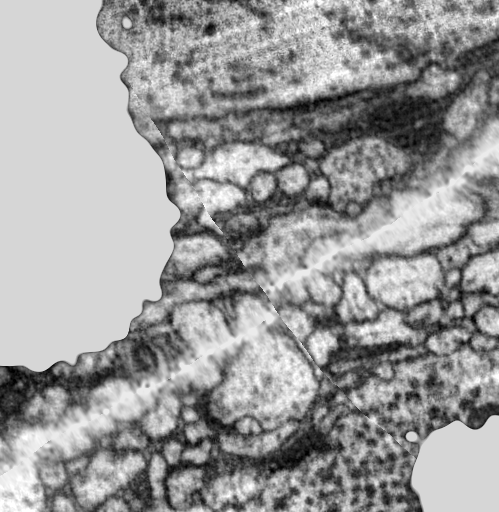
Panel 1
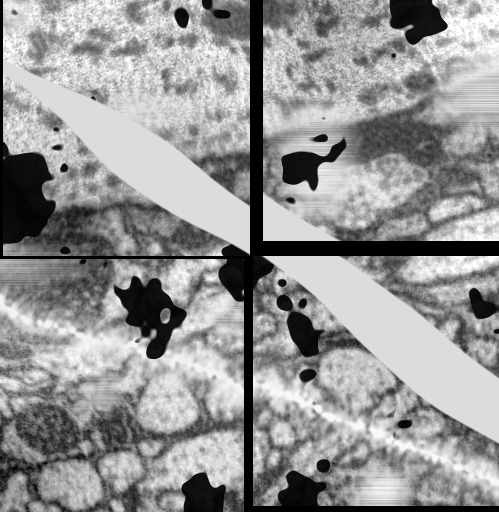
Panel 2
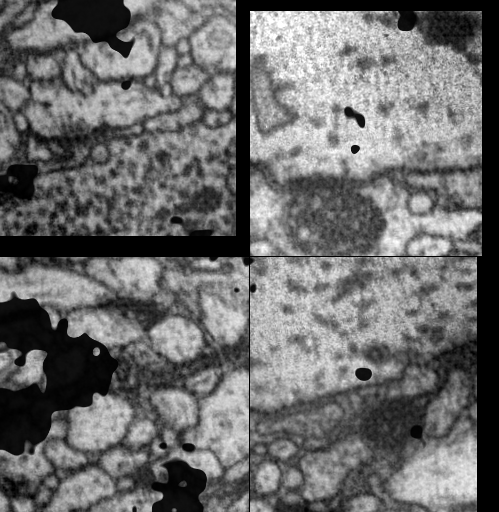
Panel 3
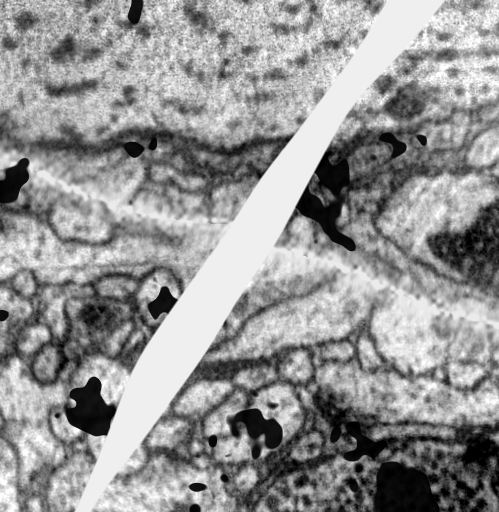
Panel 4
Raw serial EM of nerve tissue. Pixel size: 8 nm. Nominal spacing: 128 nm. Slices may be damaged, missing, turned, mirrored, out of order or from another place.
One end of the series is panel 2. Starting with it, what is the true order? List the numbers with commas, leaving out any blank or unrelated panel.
2, 1, 3, 4

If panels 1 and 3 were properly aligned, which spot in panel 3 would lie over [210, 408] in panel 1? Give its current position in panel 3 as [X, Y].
[172, 439]

